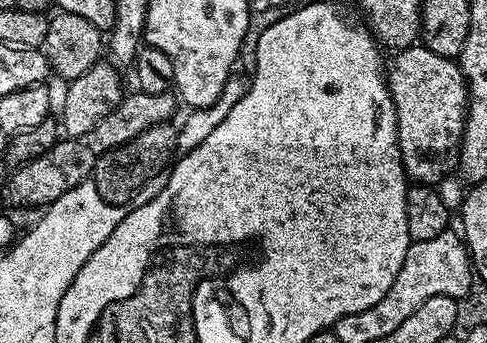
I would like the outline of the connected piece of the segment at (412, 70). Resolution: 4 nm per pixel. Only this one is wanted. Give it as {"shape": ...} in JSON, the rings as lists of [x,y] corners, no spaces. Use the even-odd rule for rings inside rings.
{"shape":[[[406,46],[395,51],[396,59],[386,66],[386,81],[396,106],[396,131],[404,172],[416,184],[440,184],[460,161],[460,145],[464,139],[464,120],[468,117],[468,83],[460,71],[459,61],[438,56],[423,46]]]}

